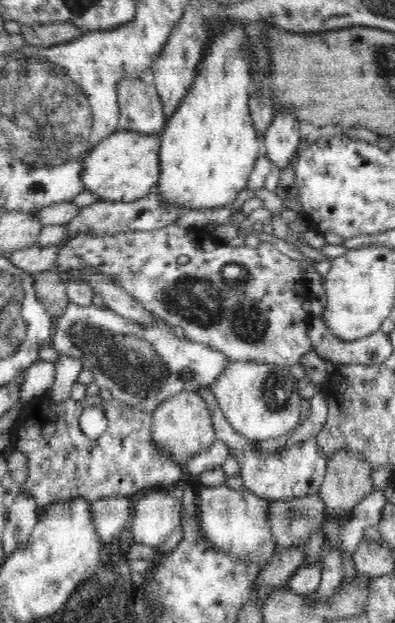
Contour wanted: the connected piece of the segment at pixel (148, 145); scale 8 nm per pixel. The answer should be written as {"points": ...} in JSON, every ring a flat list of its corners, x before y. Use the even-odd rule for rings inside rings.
{"points":[[121,129,114,131,84,152,81,182,85,184,85,190,97,195,97,200,132,202,145,197,156,187,161,173,159,149,159,134,147,135]]}

